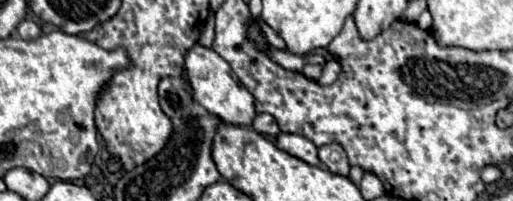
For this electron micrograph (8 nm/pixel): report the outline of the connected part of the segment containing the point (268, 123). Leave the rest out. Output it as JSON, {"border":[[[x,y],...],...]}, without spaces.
{"border":[[[258,114],[252,122],[252,128],[258,130],[258,132],[262,130],[262,134],[268,134],[268,136],[278,136],[280,134],[280,128],[278,128],[276,120],[268,114]]]}

